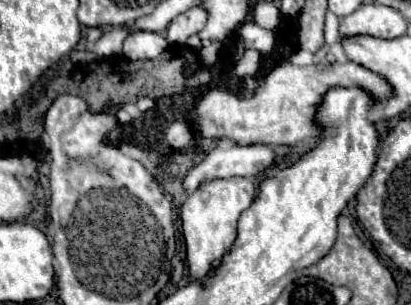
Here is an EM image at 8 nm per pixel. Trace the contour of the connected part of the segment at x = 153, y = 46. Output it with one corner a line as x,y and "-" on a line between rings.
133,32
123,44
123,54
129,60
151,60
165,52
167,40
157,32

